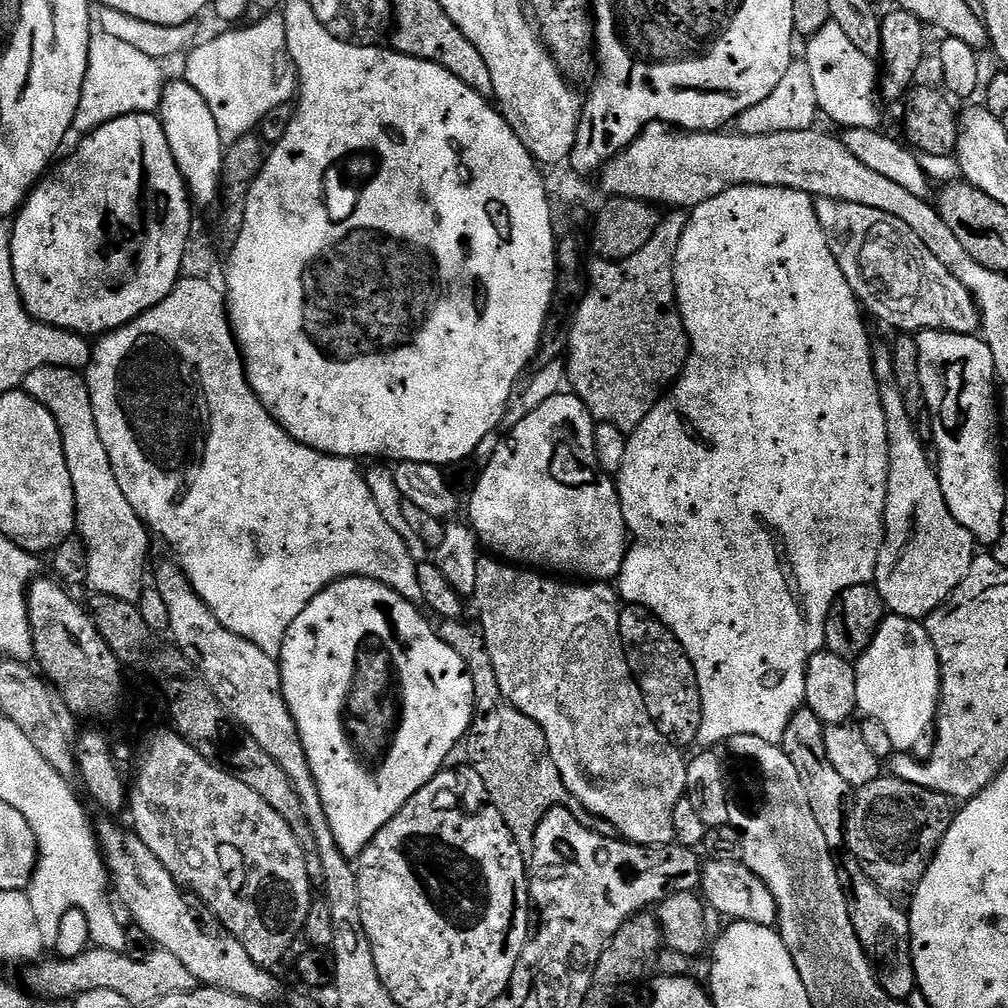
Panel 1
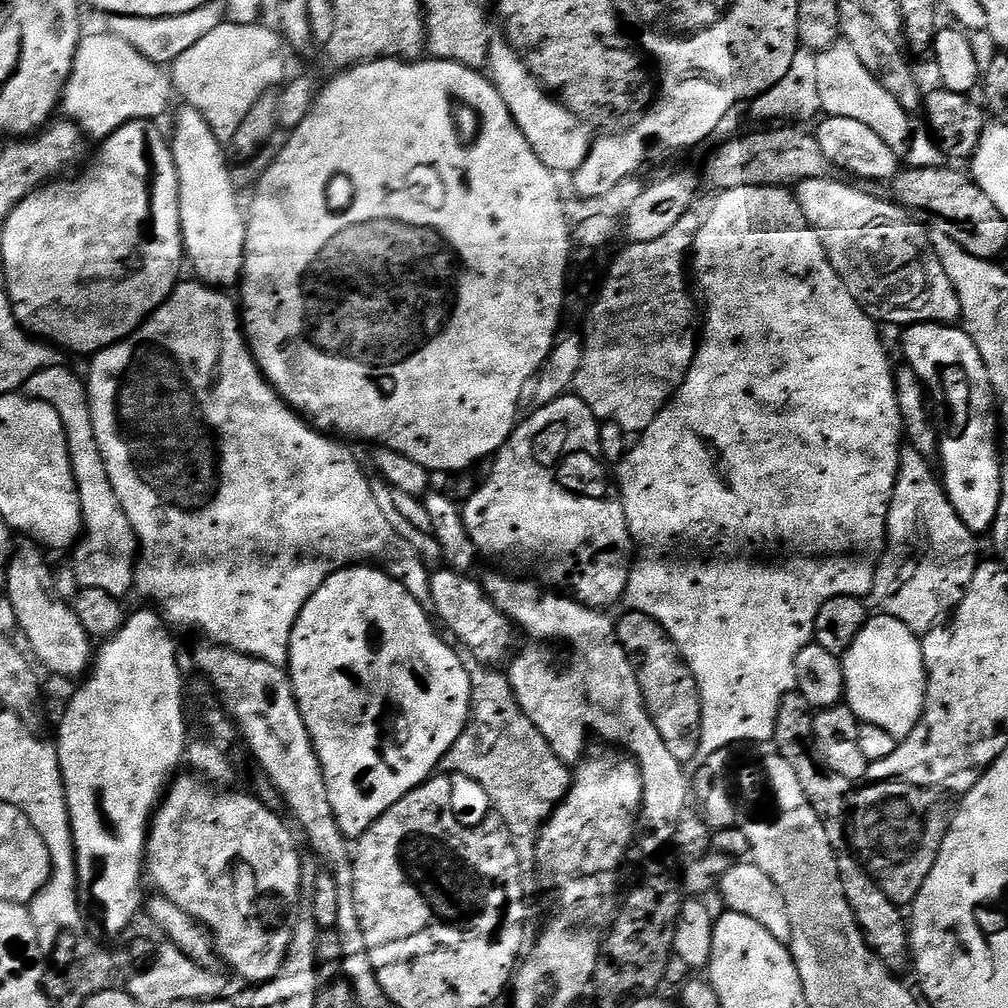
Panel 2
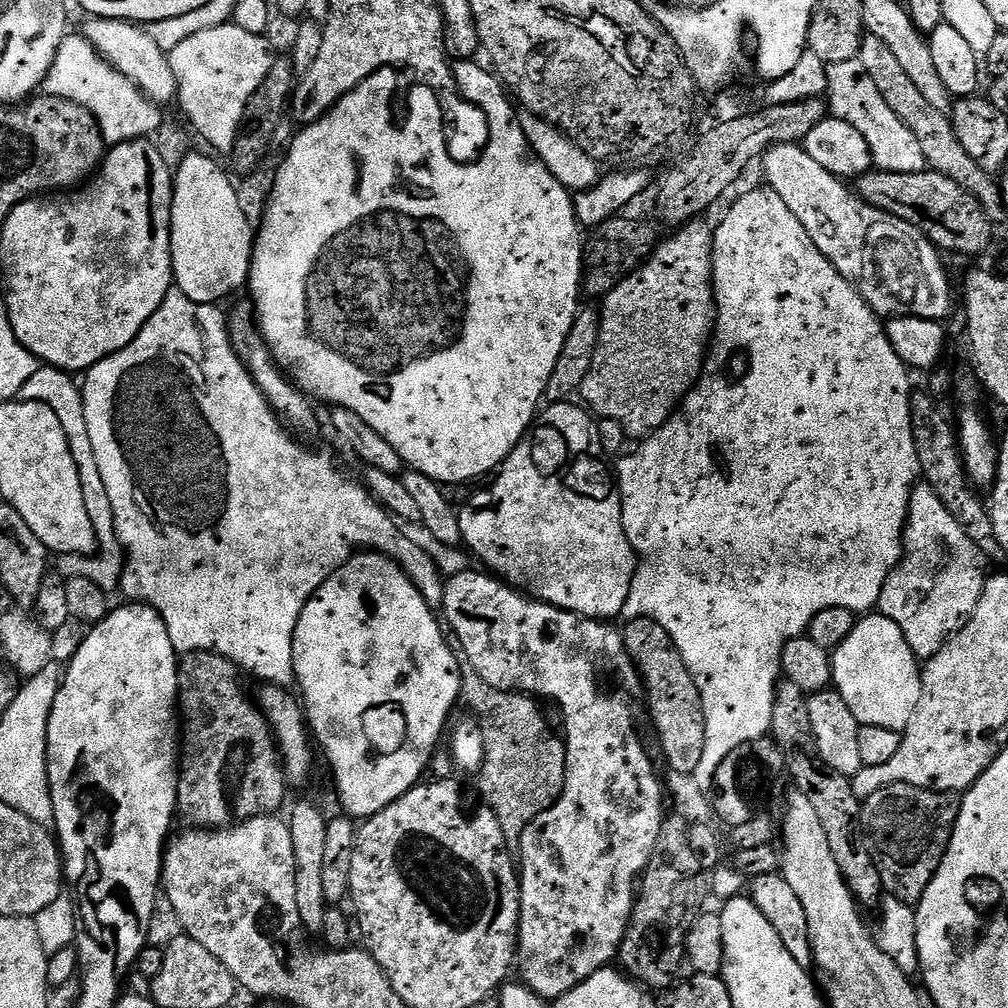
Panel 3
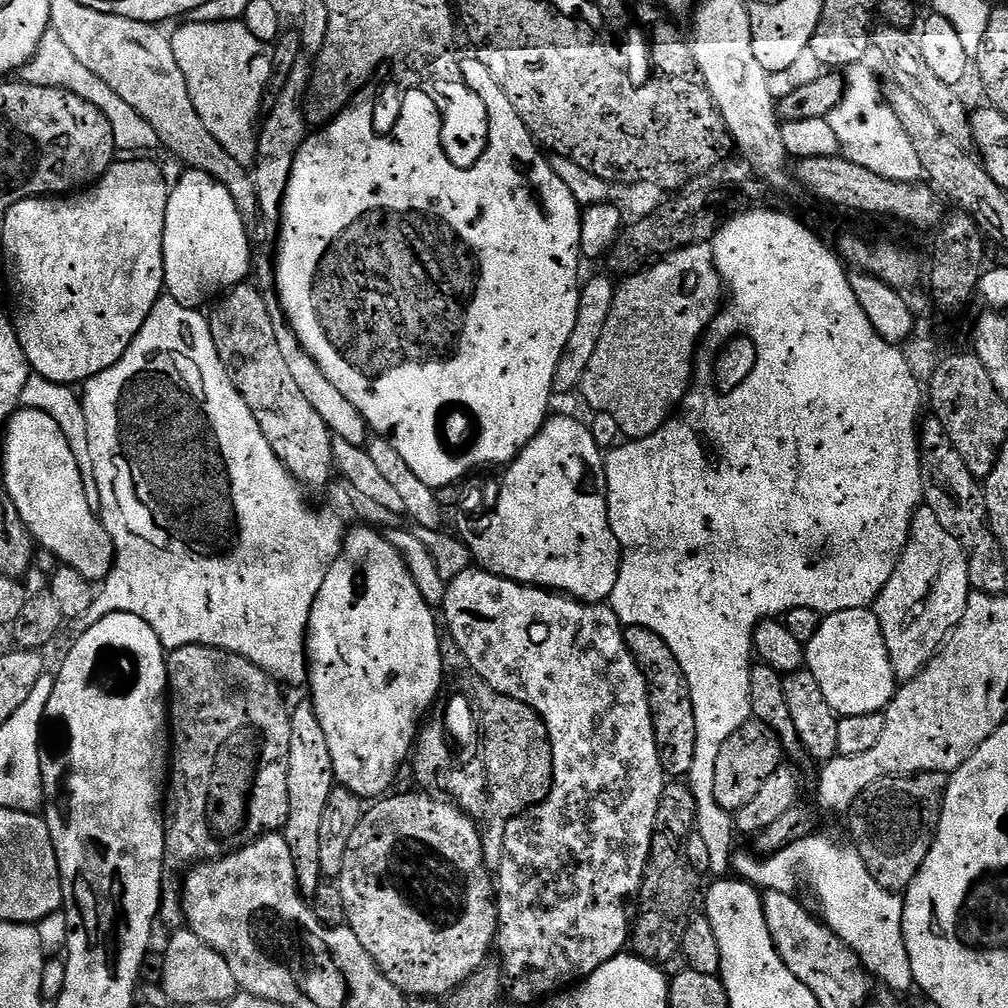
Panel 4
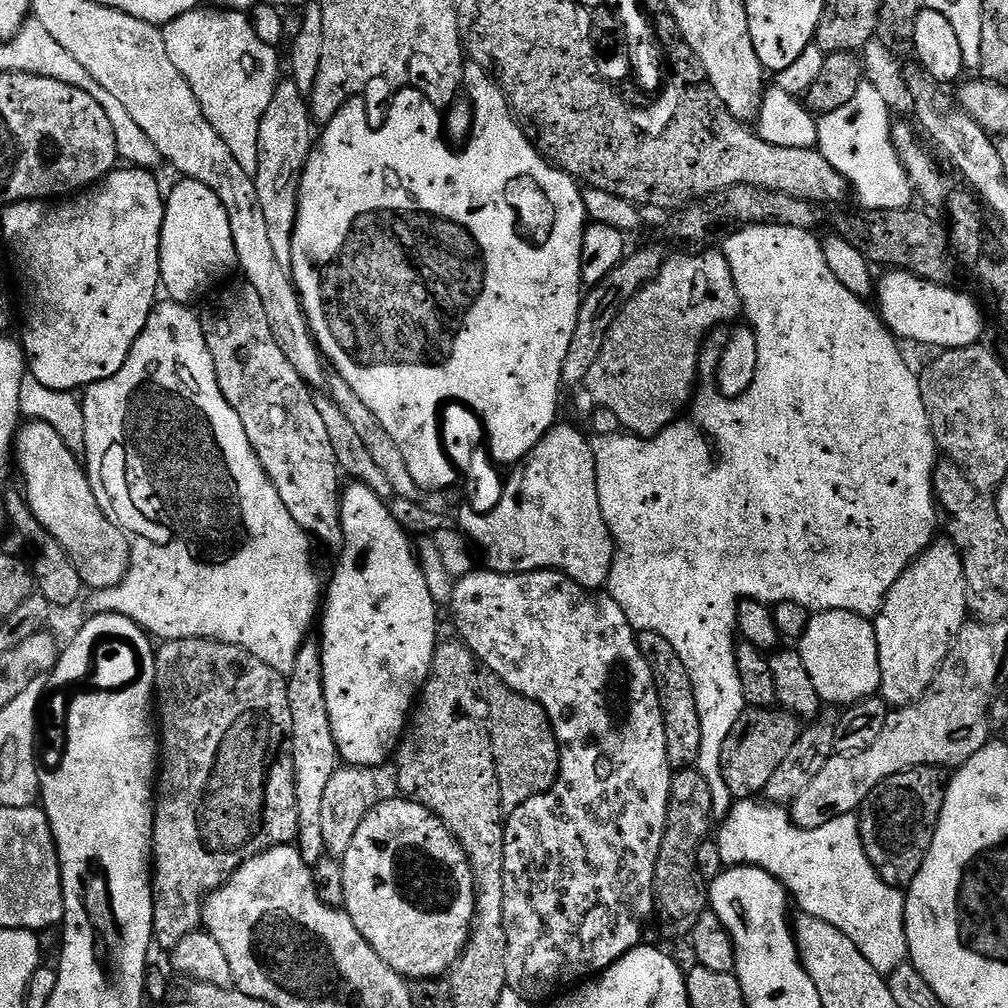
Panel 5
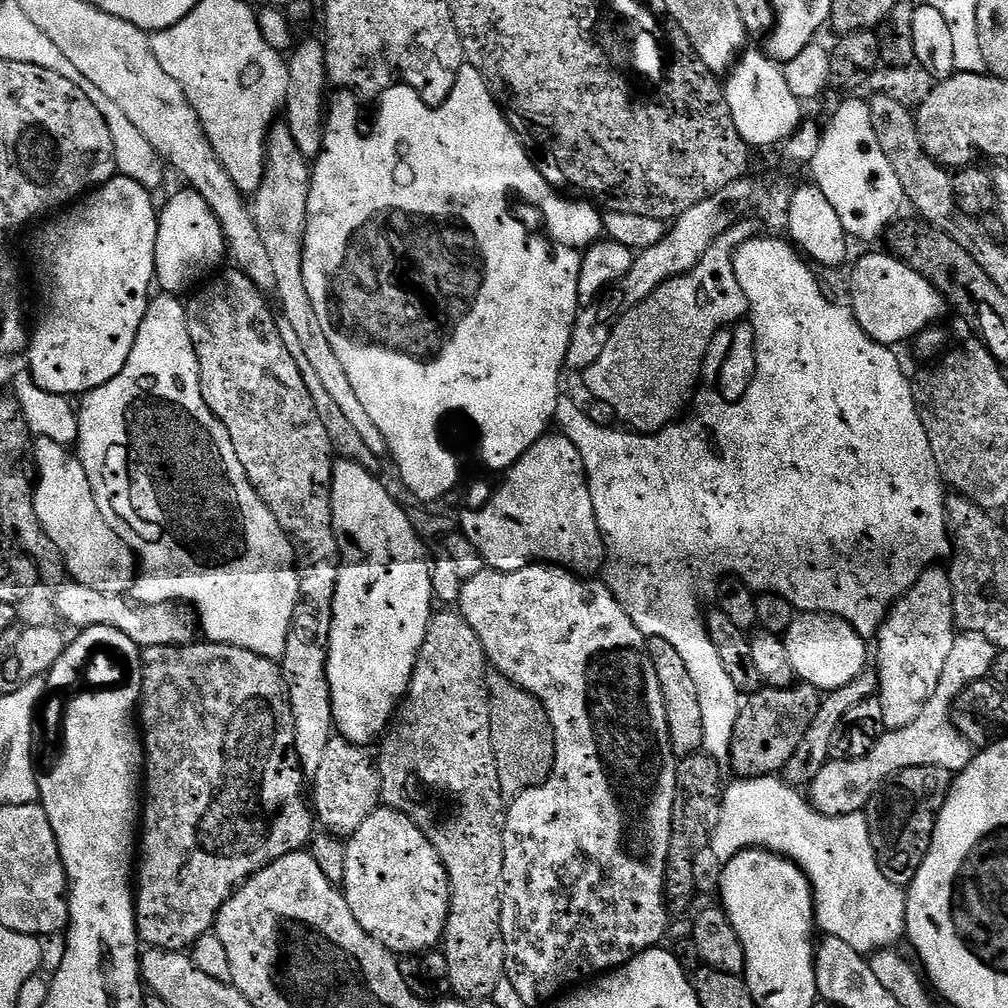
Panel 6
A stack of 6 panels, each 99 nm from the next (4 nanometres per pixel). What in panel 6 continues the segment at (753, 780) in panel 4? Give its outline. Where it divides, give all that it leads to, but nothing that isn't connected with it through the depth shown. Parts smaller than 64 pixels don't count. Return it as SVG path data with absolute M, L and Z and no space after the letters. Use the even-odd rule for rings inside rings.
M797 682L790 688L765 688L753 692L743 701L738 722L734 722L734 738L730 746L730 768L740 778L753 776L771 776L783 773L786 762L794 758L798 742L806 738L810 722L822 699L820 689L803 682Z

